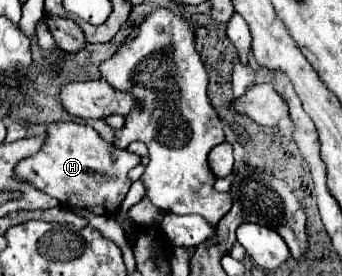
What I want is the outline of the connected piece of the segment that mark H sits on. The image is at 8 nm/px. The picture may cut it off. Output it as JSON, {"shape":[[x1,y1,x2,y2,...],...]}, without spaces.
{"shape":[[56,121,48,123,44,133,46,139,42,149,22,159,16,167,16,175,58,199,62,205,84,207,96,215,104,215,104,209,114,213,130,189,128,171,140,163,140,157,106,143,90,125,84,123]]}

